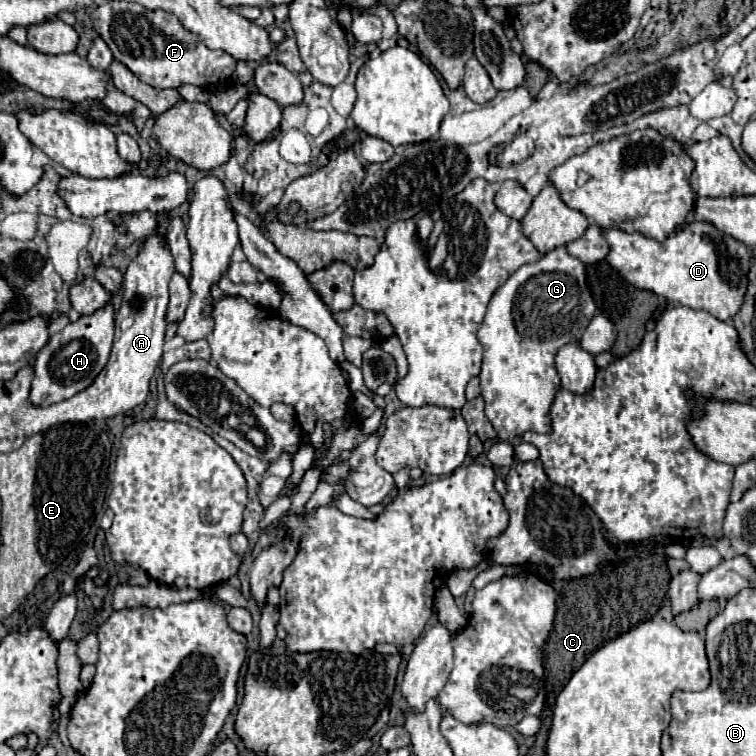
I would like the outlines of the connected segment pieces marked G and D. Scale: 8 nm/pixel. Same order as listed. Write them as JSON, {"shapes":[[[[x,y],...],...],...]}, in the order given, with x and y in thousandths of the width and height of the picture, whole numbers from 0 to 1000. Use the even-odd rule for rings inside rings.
{"shapes":[[[[747,325],[724,333],[705,349],[692,349],[655,384],[631,447],[642,463],[634,495],[636,524],[660,582],[692,577],[697,569],[729,569],[726,537],[739,511],[731,474],[745,455],[769,447],[784,415],[787,399],[774,373],[774,349],[758,341]]],[[[911,294],[880,320],[866,320],[851,310],[829,310],[813,302],[806,302],[798,310],[808,323],[803,339],[806,349],[843,381],[866,386],[869,392],[880,392],[882,397],[911,407],[935,410],[956,426],[970,423],[975,410],[985,402],[996,333],[983,320],[938,299],[938,294]]]]}

